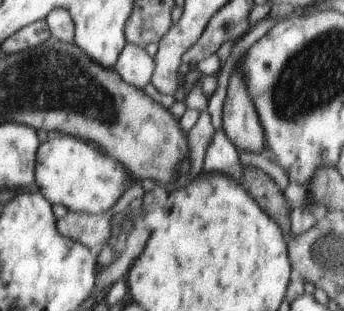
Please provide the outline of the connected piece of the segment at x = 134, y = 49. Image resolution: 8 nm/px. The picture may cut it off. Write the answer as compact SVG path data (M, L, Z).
M129 43L117 63L116 70L121 73L129 84L137 88L147 88L157 72L156 58L153 58L146 48L135 43Z

